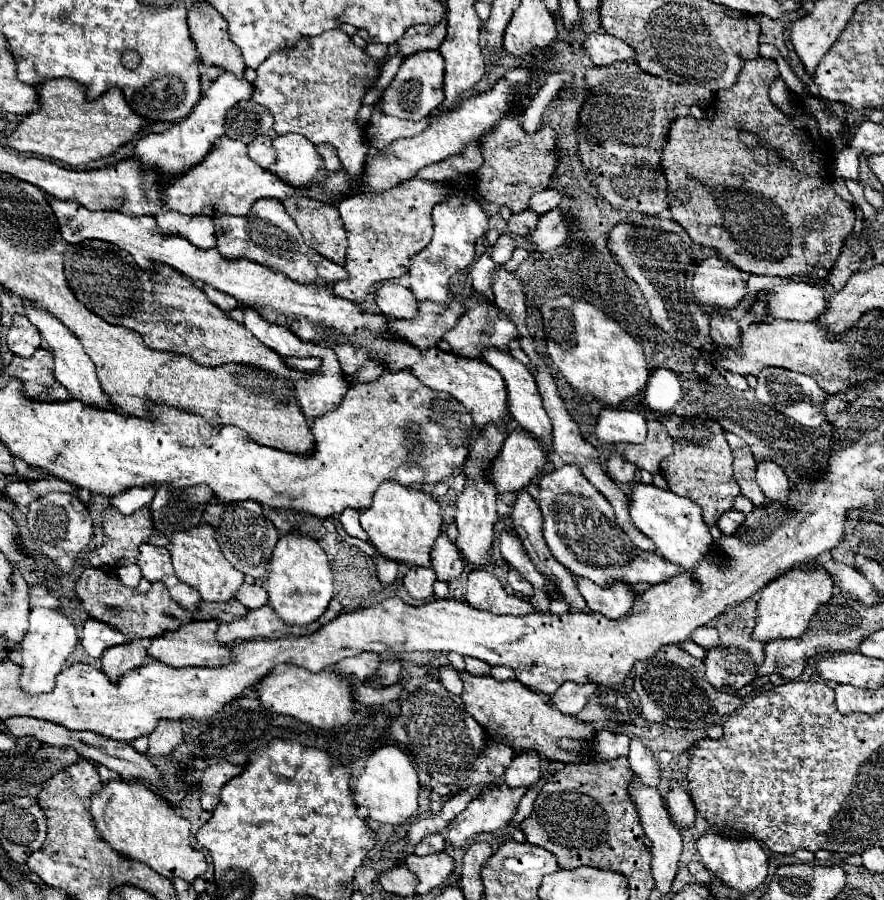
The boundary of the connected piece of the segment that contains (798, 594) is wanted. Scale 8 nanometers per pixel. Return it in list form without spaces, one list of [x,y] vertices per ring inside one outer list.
[[[815,566],[811,570],[791,568],[789,572],[781,574],[779,578],[771,580],[763,590],[759,598],[759,618],[753,632],[753,640],[759,640],[763,644],[775,640],[775,638],[797,638],[807,630],[807,624],[813,616],[813,612],[825,604],[825,600],[831,600],[833,596],[833,578],[825,572],[825,568]]]

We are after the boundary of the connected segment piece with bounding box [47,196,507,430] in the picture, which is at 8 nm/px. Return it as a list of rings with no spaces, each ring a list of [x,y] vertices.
[[[47,196],[47,202],[53,214],[57,216],[59,232],[65,242],[69,244],[79,244],[85,240],[111,242],[127,250],[143,272],[155,272],[157,264],[167,264],[191,280],[209,284],[211,288],[233,296],[239,302],[239,306],[249,306],[257,310],[263,320],[287,326],[295,336],[299,336],[299,340],[331,348],[337,354],[345,376],[355,376],[363,368],[365,358],[369,356],[385,364],[389,372],[409,370],[425,386],[447,392],[453,398],[457,398],[473,416],[477,430],[481,430],[485,424],[491,422],[499,424],[507,412],[505,382],[487,362],[483,362],[481,358],[465,358],[459,354],[443,352],[439,348],[429,348],[427,352],[419,352],[409,342],[405,342],[403,338],[399,338],[389,330],[389,322],[383,318],[383,314],[365,310],[361,308],[361,304],[335,296],[329,288],[295,282],[285,274],[275,272],[257,262],[251,262],[247,258],[237,258],[237,260],[223,258],[215,248],[201,250],[183,236],[167,236],[159,232],[155,218],[149,216],[127,216],[115,210],[91,212],[75,200],[59,200],[55,196]]]

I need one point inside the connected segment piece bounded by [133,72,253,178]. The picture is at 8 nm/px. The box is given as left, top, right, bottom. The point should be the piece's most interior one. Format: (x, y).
(185, 143)

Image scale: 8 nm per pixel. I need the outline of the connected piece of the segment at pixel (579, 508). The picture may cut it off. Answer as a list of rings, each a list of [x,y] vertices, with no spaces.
[[[565,464],[543,474],[539,480],[539,508],[545,518],[545,540],[555,558],[575,576],[585,576],[599,586],[609,582],[659,584],[671,580],[679,568],[655,552],[645,552],[627,540],[627,534],[613,524],[615,512],[607,498],[581,474],[581,468]]]

